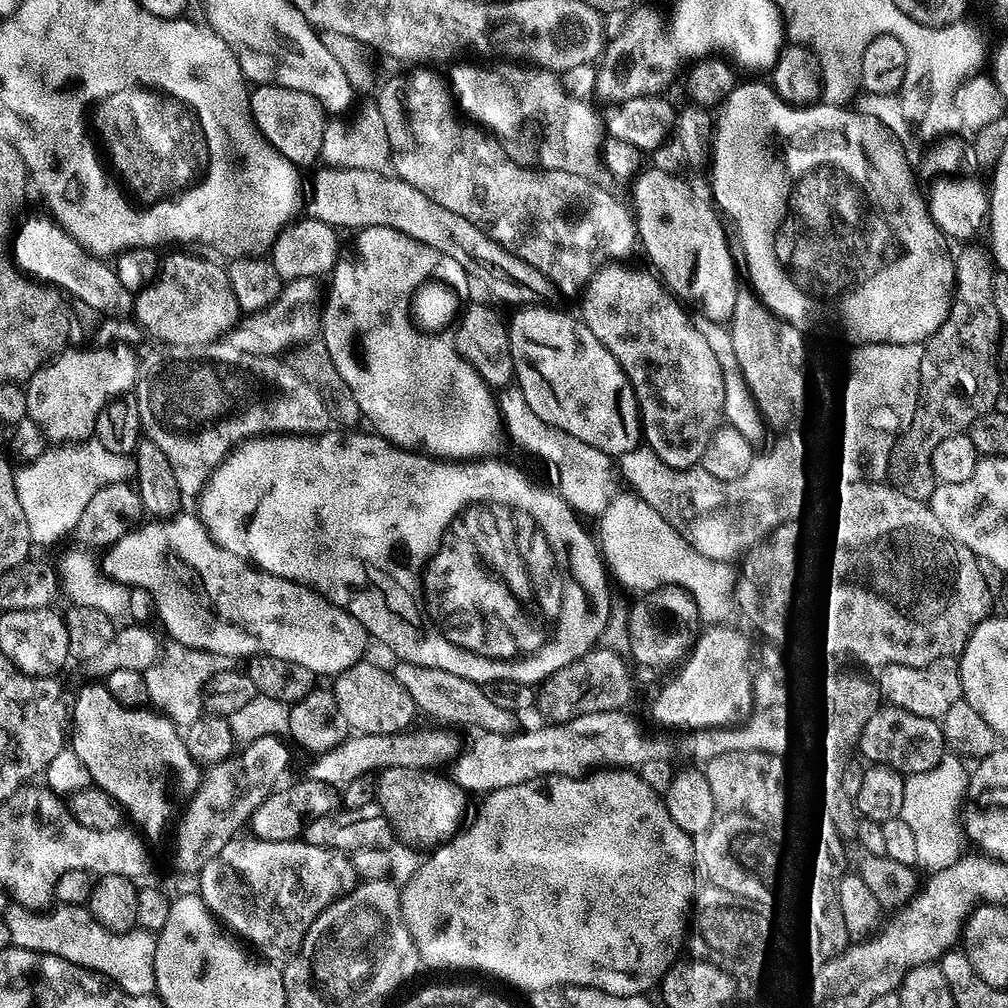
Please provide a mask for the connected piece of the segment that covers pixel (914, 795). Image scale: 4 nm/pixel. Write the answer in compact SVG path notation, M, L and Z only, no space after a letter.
M948 754L938 766L926 772L911 773L904 782L899 819L913 831L918 861L928 867L929 873L950 866L956 860L954 852L962 852L962 832L954 832L954 828L962 828L962 805L970 779L969 769L964 769L964 764L961 757Z

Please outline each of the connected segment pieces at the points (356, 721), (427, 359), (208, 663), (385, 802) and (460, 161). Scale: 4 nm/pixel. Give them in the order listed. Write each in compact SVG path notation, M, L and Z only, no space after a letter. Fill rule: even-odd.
M374 668L371 672L349 670L340 673L331 681L330 691L336 699L338 714L346 718L349 729L361 736L395 736L407 729L412 718L408 714L410 701L403 695L398 682L392 678L384 680L383 672Z
M370 226L359 229L356 236L356 253L353 256L337 259L332 267L328 284L328 297L322 300L322 311L318 316L318 336L323 340L330 358L334 358L334 366L338 374L342 374L342 382L350 386L350 394L360 407L360 415L365 421L369 420L371 431L377 436L383 436L398 448L403 448L409 454L423 454L429 458L439 458L444 462L468 462L473 458L484 458L488 451L496 444L496 432L492 424L494 410L498 408L498 400L495 400L493 389L489 388L471 366L456 353L454 336L449 329L453 327L458 313L461 311L460 296L456 292L464 292L470 285L468 273L454 262L454 258L446 258L438 250L430 246L418 243L396 230L390 230L386 226Z
M175 642L169 643L163 649L162 657L155 664L152 664L144 671L146 678L146 690L148 691L148 699L153 709L159 710L163 715L167 716L177 728L183 730L190 726L190 722L198 722L200 716L205 715L204 707L204 690L212 683L212 679L219 672L229 671L233 667L234 660L230 656L219 656L213 652L199 652L196 648L186 648L182 644Z
M385 768L375 777L375 799L374 802L384 811L386 817L392 824L393 833L400 836L408 844L428 844L436 846L446 840L451 840L462 827L464 816L465 793L461 789L452 786L446 787L439 784L440 780L434 776L426 778L421 771L415 768Z
M422 72L414 80L408 78L396 78L388 80L380 88L380 93L377 94L374 100L374 106L382 114L382 123L386 125L386 138L390 144L392 151L392 162L390 165L391 171L402 182L410 182L410 186L414 186L414 190L420 190L422 194L426 194L426 198L430 198L430 202L438 202L438 206L442 206L446 210L450 210L450 214L458 214L458 218L466 218L466 222L470 222L474 226L485 232L495 244L503 246L507 252L511 252L513 256L522 258L520 252L524 252L524 256L529 262L534 262L534 266L540 266L540 273L548 280L548 283L560 288L580 288L585 285L595 276L598 270L603 269L609 262L616 262L619 256L628 256L632 252L632 247L635 249L638 244L636 234L636 223L633 213L630 211L629 205L624 204L616 196L611 196L606 189L600 184L595 184L592 180L587 180L587 175L579 172L564 172L561 168L549 168L547 170L533 170L523 166L519 166L513 161L505 158L495 147L494 149L488 145L489 137L483 131L471 132L468 128L463 128L456 121L457 113L454 111L453 105L450 103L449 97L440 89L440 80L436 76L431 76L428 72Z

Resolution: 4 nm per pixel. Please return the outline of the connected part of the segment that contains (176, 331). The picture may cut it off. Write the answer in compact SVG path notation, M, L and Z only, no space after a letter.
M172 250L162 263L151 283L147 283L134 296L134 317L161 345L180 348L197 348L200 344L210 344L227 333L240 319L242 313L234 294L230 290L228 274L224 268L210 265L192 255L188 250Z

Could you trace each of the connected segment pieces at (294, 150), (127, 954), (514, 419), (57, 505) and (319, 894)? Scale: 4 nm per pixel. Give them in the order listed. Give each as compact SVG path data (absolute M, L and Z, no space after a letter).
M257 84L251 89L248 105L257 132L282 159L297 166L315 165L321 159L326 113L317 100L310 98L310 94L302 94L302 90L290 90L277 84Z
M69 904L59 905L51 910L16 906L7 913L6 919L10 926L12 944L17 948L41 952L46 956L57 956L77 968L107 978L120 991L130 996L151 996L156 991L156 937L153 933L143 930L111 932L93 918L87 907Z
M512 394L502 400L502 412L503 408L504 416L508 419L509 426L512 427L512 436L521 444L521 449L525 453L534 450L534 458L537 454L542 454L542 458L548 458L558 464L554 468L560 470L562 490L564 490L560 497L571 506L572 511L584 518L601 516L618 491L618 485L616 485L618 472L614 467L613 457L594 446L586 446L586 442L578 442L578 438L570 434L549 428L529 410L519 394Z
M95 438L71 446L53 447L37 460L19 466L21 468L17 467L14 472L14 486L18 490L18 502L22 502L26 514L26 526L30 526L30 538L36 546L52 544L67 532L75 533L90 498L94 498L102 486L124 480L130 472L127 459L110 454Z
M303 838L286 842L244 839L226 842L226 846L222 846L222 854L218 854L218 858L210 858L210 862L202 866L198 873L198 895L225 929L231 930L241 941L249 940L265 961L287 962L302 946L306 930L310 930L318 914L322 914L326 906L354 887L357 874L345 853L322 846L310 846Z

